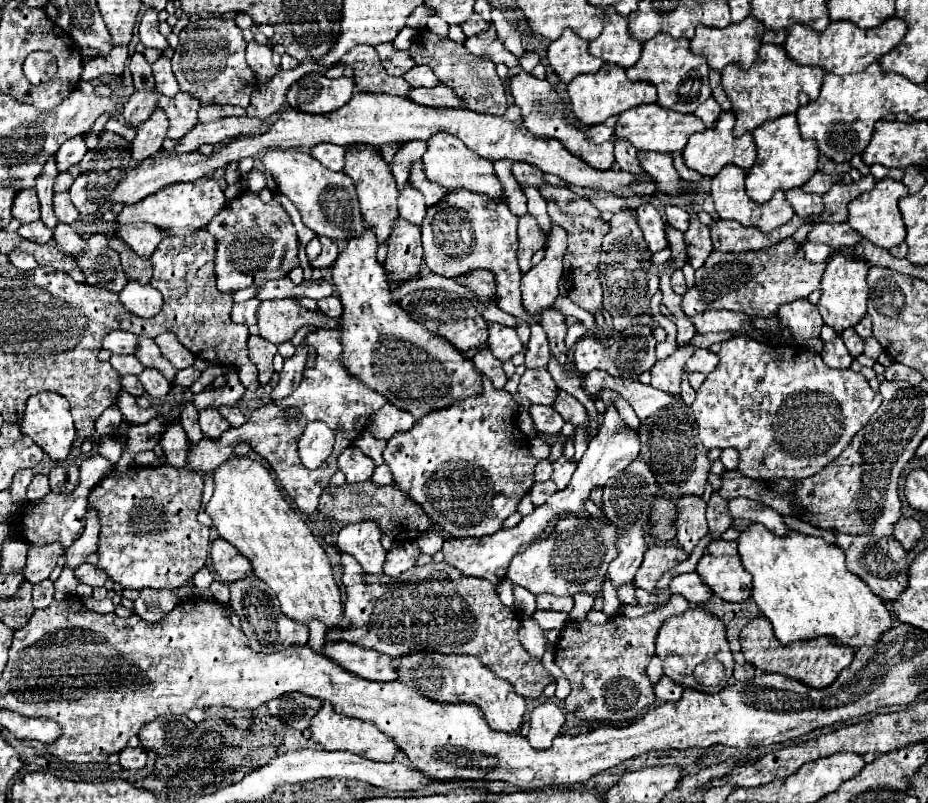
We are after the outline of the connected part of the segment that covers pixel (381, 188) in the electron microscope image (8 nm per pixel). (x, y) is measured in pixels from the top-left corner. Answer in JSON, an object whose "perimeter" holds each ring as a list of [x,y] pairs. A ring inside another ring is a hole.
{"perimeter":[[[350,146],[350,148],[346,148],[344,172],[356,184],[356,194],[360,198],[364,220],[368,222],[372,232],[376,234],[378,244],[384,244],[392,232],[392,226],[400,218],[400,214],[398,214],[398,190],[396,190],[396,182],[394,182],[390,168],[386,166],[386,162],[382,162],[382,158],[378,158],[378,154],[374,154],[374,146]]]}

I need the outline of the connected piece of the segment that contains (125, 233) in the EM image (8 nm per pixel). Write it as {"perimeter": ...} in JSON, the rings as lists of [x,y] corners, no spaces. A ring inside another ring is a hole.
{"perimeter":[[[116,224],[112,226],[112,234],[120,236],[120,240],[124,240],[134,250],[134,254],[142,258],[150,258],[160,240],[166,236],[156,226],[146,224]]]}

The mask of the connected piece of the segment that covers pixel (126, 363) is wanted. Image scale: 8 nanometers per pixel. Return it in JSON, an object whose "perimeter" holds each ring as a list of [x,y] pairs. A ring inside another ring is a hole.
{"perimeter":[[[112,354],[110,364],[112,364],[122,376],[126,376],[126,374],[134,374],[134,376],[138,376],[140,372],[144,372],[144,366],[142,366],[142,364],[138,362],[138,358],[134,358],[134,356]]]}

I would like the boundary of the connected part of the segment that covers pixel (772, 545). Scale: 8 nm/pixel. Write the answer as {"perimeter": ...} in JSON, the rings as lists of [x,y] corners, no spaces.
{"perimeter":[[[752,524],[748,530],[740,534],[738,550],[746,572],[750,572],[754,578],[752,598],[758,604],[762,616],[770,620],[774,628],[774,636],[778,638],[780,644],[788,646],[796,640],[812,640],[812,638],[828,636],[838,646],[872,648],[874,644],[880,642],[882,634],[892,628],[892,616],[886,610],[882,598],[878,598],[862,578],[858,578],[846,568],[842,548],[826,544],[822,538],[804,536],[794,530],[790,536],[780,538],[762,524]]]}

